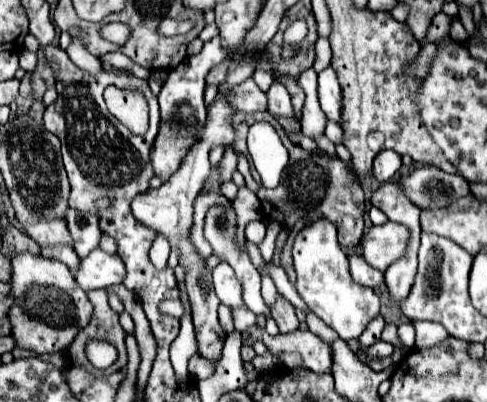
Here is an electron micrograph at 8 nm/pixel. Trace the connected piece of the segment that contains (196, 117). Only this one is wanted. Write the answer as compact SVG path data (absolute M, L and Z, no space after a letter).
M215 37L209 43L204 43L199 54L179 63L179 67L175 67L175 71L169 73L167 81L161 87L161 93L159 93L161 125L159 125L159 135L155 137L155 143L151 147L151 165L155 175L161 177L163 183L171 179L171 175L175 173L175 167L179 167L179 163L183 161L183 155L187 155L187 147L191 147L191 143L199 139L199 131L203 131L203 123L207 119L207 109L203 103L205 75L213 65L221 63L225 57L227 57L227 51L221 47L221 39Z

